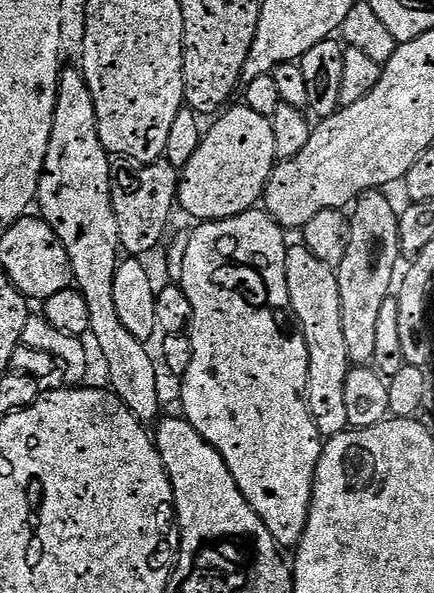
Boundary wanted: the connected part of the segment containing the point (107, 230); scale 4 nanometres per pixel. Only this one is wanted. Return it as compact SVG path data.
M73 66L73 68L62 67L61 81L57 87L51 142L47 146L45 169L39 178L35 208L38 208L36 211L39 213L40 219L46 220L51 226L51 230L55 230L59 242L63 242L63 250L67 250L67 258L71 262L73 284L77 291L83 294L83 298L87 298L87 310L91 313L91 326L88 335L93 336L98 350L101 351L102 358L105 359L105 372L109 375L108 387L123 401L127 410L131 410L135 414L137 420L149 426L163 412L161 384L157 381L159 364L154 357L154 361L149 357L149 352L145 349L148 347L142 341L137 340L135 334L129 333L127 326L123 326L122 320L119 319L119 313L115 310L115 274L119 263L117 252L120 253L122 247L119 226L115 222L111 191L113 172L111 164L109 168L109 163L111 163L111 157L105 151L103 142L99 142L95 102L91 98L91 90L85 81L85 73L77 66Z

